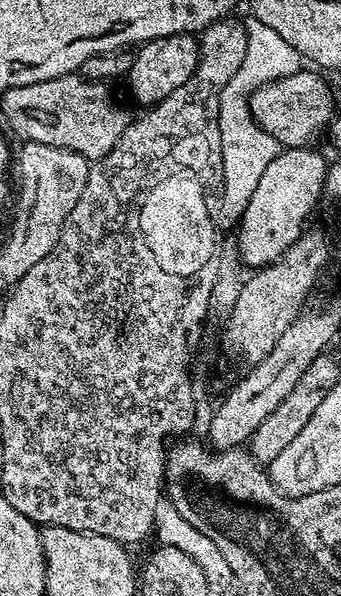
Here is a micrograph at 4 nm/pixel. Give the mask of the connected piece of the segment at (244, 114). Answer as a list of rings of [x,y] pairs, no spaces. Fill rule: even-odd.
[[[254,17],[245,23],[247,44],[245,45],[245,61],[241,61],[241,69],[229,77],[229,85],[221,89],[219,102],[219,128],[221,129],[221,160],[223,159],[223,204],[217,207],[220,220],[234,224],[242,219],[249,205],[249,197],[257,190],[269,161],[277,157],[281,144],[269,133],[259,128],[259,124],[251,118],[250,97],[261,85],[277,81],[286,75],[297,73],[301,69],[301,56],[269,25],[261,25]]]

